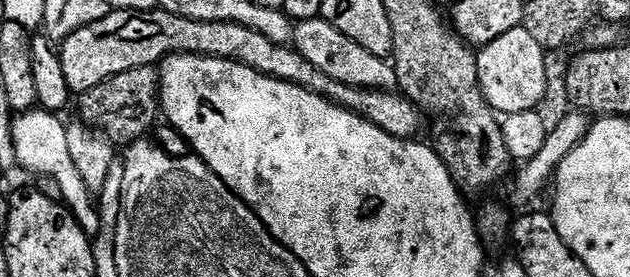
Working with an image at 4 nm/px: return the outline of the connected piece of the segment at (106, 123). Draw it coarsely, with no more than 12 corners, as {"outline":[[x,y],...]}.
{"outline":[[158,71],[121,72],[78,95],[80,121],[131,145],[158,121]]}

